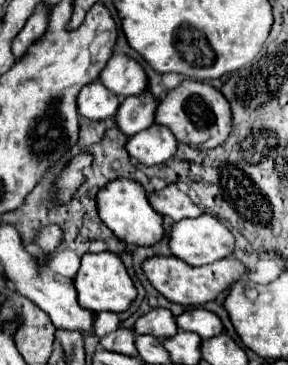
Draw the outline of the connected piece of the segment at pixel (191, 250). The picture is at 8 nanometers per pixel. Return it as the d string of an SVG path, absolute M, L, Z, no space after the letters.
M200 214L198 218L184 218L180 222L174 222L168 248L172 256L184 260L190 266L204 266L204 264L212 264L216 260L230 256L234 250L234 236L218 218L210 214Z

